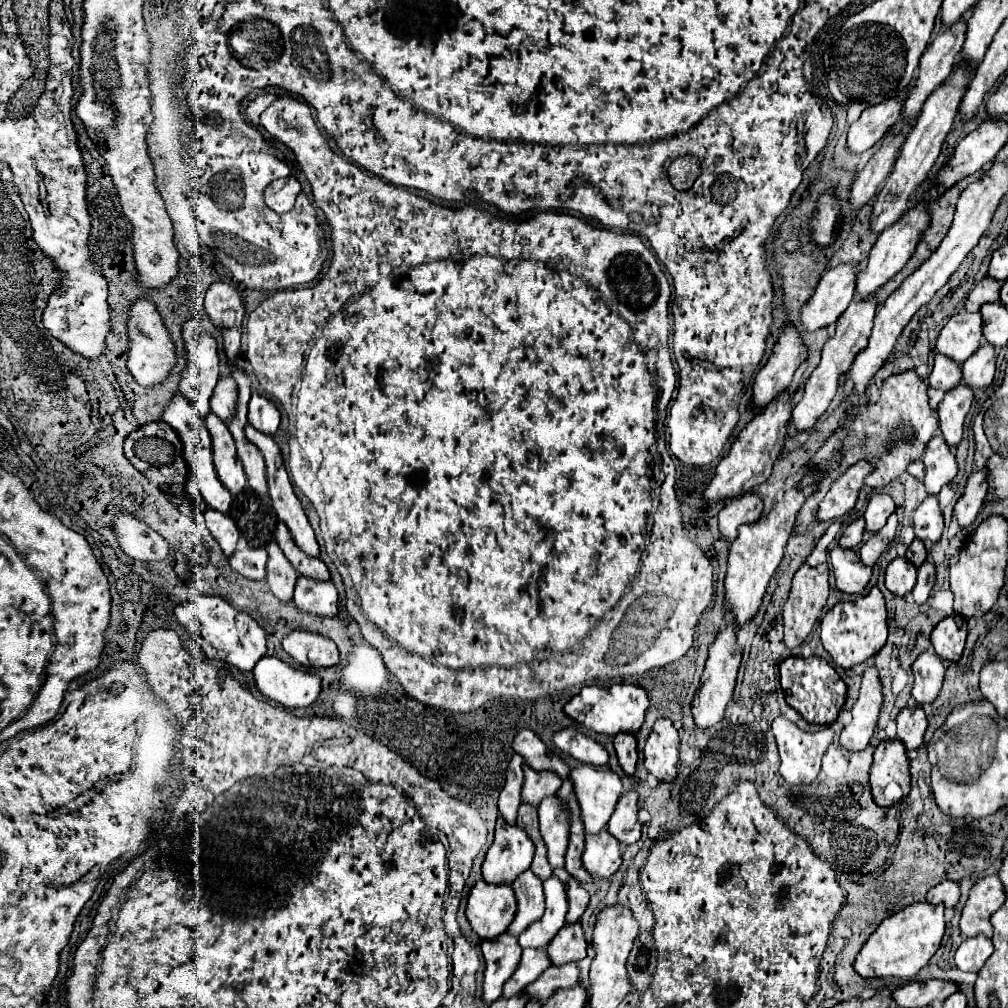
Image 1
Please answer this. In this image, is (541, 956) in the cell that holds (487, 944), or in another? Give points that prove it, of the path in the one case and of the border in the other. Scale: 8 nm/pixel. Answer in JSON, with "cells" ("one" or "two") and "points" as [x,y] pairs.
{"cells":"two","points":[[503,996],[504,983],[516,971],[523,949]]}

